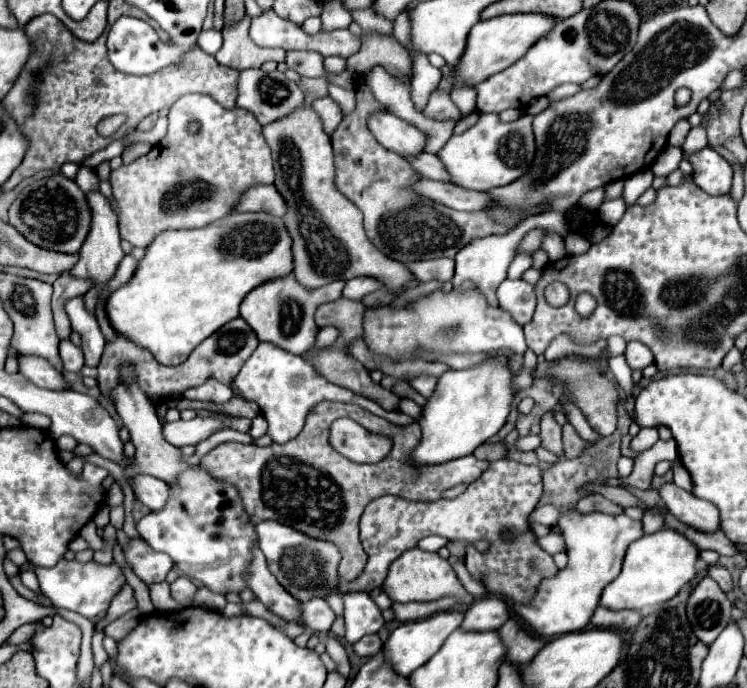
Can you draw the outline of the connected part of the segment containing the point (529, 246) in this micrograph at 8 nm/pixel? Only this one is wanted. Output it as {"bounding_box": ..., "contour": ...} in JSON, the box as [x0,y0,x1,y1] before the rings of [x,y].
{"bounding_box":[517,229,543,252],"contour":[[[539,229],[531,230],[518,245],[517,252],[535,252],[540,248],[542,239],[543,231]]]}

